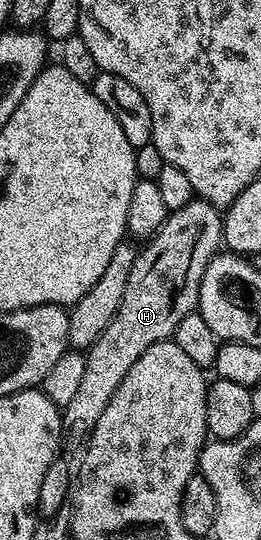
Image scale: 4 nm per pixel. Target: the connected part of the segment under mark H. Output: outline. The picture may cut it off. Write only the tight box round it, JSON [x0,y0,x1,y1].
[62,199,223,475]

